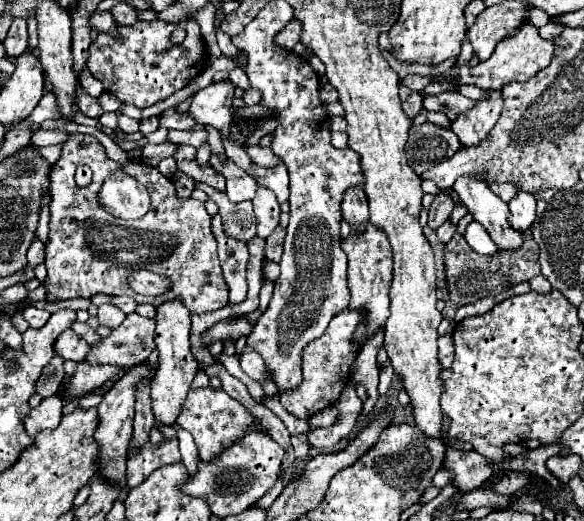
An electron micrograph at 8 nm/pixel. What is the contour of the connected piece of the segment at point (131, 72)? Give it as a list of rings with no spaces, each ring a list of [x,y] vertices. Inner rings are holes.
[[[163,20],[119,26],[119,34],[123,34],[123,42],[111,42],[107,34],[99,34],[89,48],[87,68],[97,80],[103,82],[103,88],[115,94],[121,102],[135,104],[137,108],[153,106],[155,102],[161,102],[173,92],[187,86],[207,66],[199,24],[197,22],[183,24],[187,38],[181,44],[171,42],[171,32],[175,28],[179,28],[179,24],[171,24]]]

